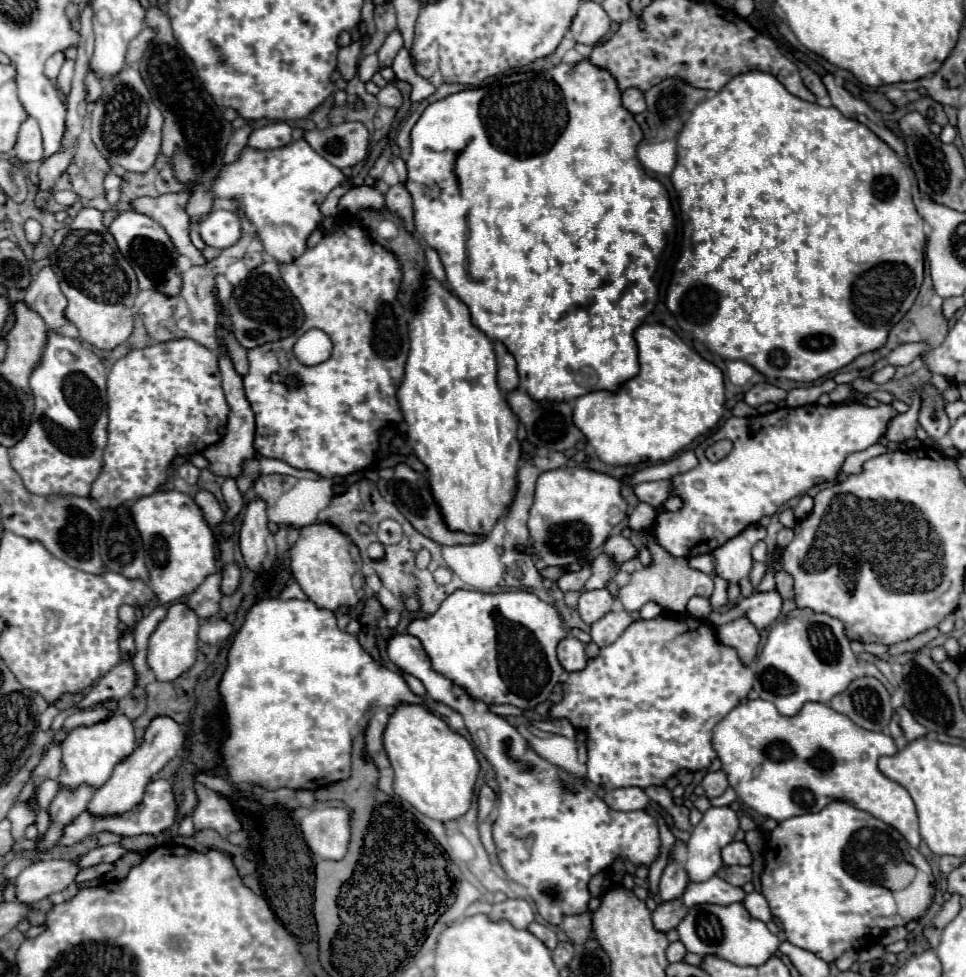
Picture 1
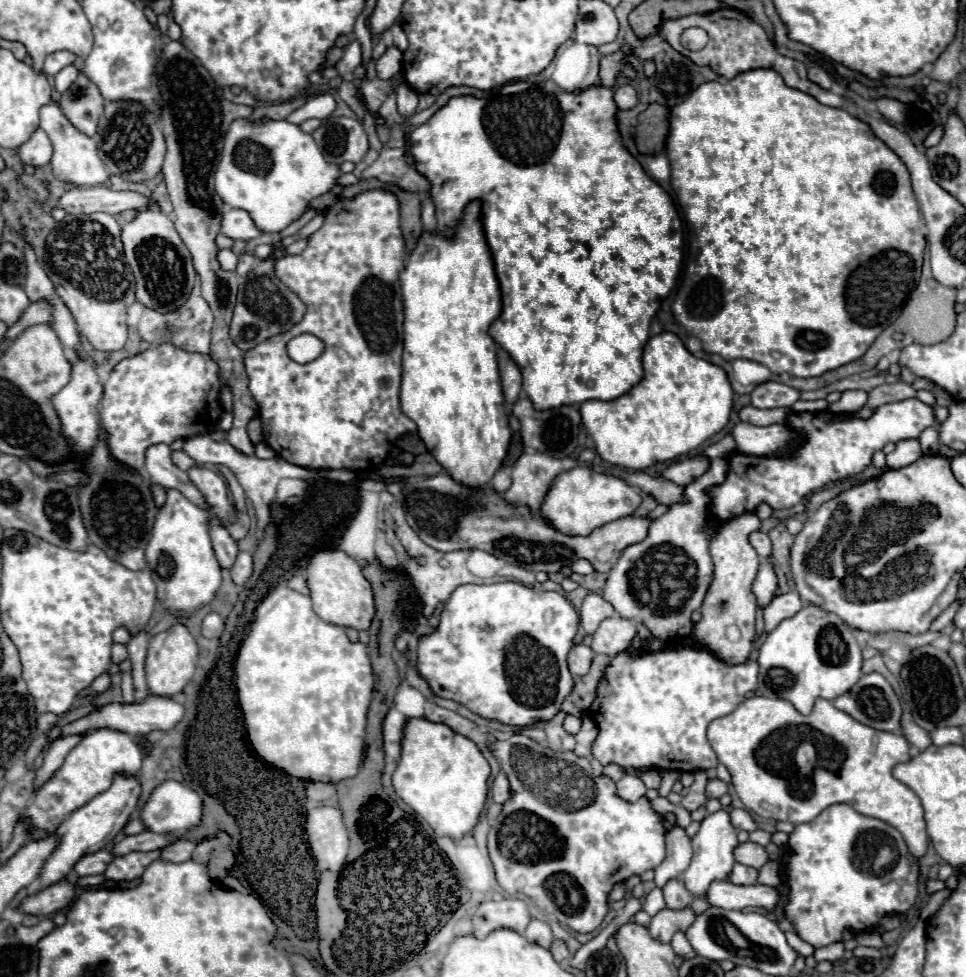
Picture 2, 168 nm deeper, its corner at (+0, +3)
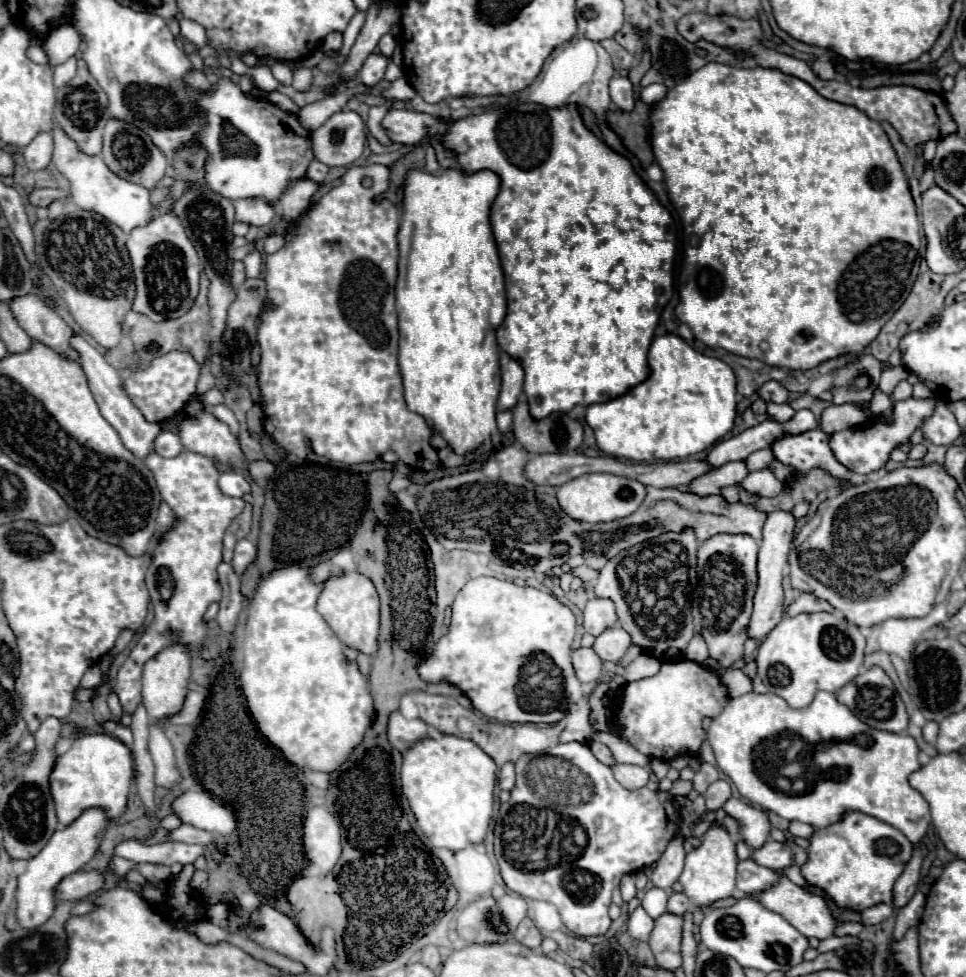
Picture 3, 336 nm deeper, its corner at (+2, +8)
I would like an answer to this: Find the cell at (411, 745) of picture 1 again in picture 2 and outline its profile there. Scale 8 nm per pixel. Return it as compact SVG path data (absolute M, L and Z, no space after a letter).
M422 717L406 721L402 729L402 755L392 775L392 785L396 795L426 819L436 835L456 839L472 831L486 801L488 775L488 761L468 737L454 733L448 725Z

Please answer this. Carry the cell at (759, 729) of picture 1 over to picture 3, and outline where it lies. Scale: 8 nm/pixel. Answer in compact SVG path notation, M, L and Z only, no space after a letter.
M748 692L728 700L720 716L716 716L708 728L708 742L716 756L718 768L736 784L742 798L762 806L768 812L776 812L786 820L812 824L814 828L826 828L842 820L846 812L862 812L898 828L910 842L914 842L916 850L912 860L906 864L904 874L894 884L892 906L904 908L910 902L920 880L922 856L918 846L930 826L928 802L908 784L908 776L920 768L918 744L912 736L870 728L830 692L818 692L814 702L800 710L790 708L780 696Z

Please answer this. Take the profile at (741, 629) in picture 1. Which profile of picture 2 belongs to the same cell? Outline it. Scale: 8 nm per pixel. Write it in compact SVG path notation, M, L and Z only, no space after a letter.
M744 513L732 521L726 521L718 535L710 541L714 577L700 607L702 619L694 623L692 633L702 647L728 663L746 661L756 637L756 597L752 593L752 581L758 573L760 557L750 545L750 533L758 531L760 527L762 523L754 513Z

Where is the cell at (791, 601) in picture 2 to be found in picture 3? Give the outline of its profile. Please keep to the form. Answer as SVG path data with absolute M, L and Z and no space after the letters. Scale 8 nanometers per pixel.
M800 594L800 598L788 606L786 614L798 616L802 612L834 612L834 608L826 600L820 600L820 598L810 596L810 594Z

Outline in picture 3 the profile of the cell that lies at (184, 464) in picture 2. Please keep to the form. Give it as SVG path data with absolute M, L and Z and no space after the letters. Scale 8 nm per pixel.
M162 430L156 440L154 440L154 450L160 454L160 456L176 456L178 452L182 452L182 442L178 440L178 434L172 432L172 430Z

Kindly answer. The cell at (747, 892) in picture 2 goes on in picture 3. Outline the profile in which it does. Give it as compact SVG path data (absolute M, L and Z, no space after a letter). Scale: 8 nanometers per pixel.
M782 876L782 880L774 888L770 888L770 892L762 892L762 896L756 896L756 898L762 906L770 908L772 912L778 912L778 914L786 916L786 920L790 920L790 924L794 924L794 928L798 928L808 938L810 936L816 936L820 940L828 938L828 936L834 934L834 930L838 926L838 920L832 916L832 910L830 910L824 896L808 892L808 890L796 886L786 876Z

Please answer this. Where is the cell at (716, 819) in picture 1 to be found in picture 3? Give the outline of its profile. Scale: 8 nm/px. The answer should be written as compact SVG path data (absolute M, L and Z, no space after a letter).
M712 824L706 830L706 834L702 836L702 846L694 848L686 856L686 866L684 866L684 872L682 872L678 882L682 884L684 894L698 908L706 908L706 906L712 906L716 900L724 900L724 898L730 898L736 894L736 886L734 886L736 864L738 864L736 844L730 840L728 832L722 826Z

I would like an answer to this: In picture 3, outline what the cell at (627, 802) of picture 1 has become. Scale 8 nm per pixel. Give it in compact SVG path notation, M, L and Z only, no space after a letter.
M614 764L614 778L626 788L642 788L650 780L650 770L636 764Z

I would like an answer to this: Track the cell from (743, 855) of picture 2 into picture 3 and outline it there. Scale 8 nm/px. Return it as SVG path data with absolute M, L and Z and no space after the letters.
M768 840L762 848L754 850L754 862L782 872L782 870L786 870L788 866L794 864L794 854L786 844Z

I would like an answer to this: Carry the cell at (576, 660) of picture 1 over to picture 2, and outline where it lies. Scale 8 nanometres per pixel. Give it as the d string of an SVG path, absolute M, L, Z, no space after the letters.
M584 643L574 645L574 647L570 649L570 655L568 655L568 667L570 667L570 673L572 673L574 679L588 673L590 663L592 663L592 657L594 657L594 651L592 651L590 647L586 647Z

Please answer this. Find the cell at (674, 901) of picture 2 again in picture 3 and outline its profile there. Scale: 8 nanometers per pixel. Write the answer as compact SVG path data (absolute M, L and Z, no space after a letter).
M670 892L670 900L668 900L668 912L670 912L670 914L682 916L688 908L690 908L690 900L686 900L686 896L684 896L682 892L680 892L680 894Z

